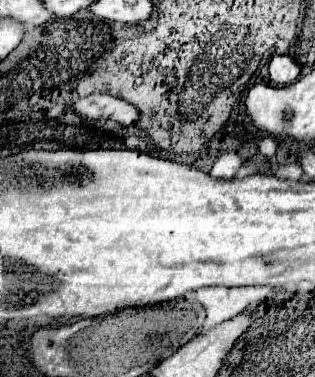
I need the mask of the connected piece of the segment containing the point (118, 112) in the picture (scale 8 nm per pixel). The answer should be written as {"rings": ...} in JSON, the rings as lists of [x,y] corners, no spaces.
{"rings":[[[108,93],[88,95],[76,101],[72,109],[88,119],[112,119],[120,125],[132,125],[138,121],[138,111],[134,105],[128,105],[128,101],[122,101],[118,97],[110,97]]]}

